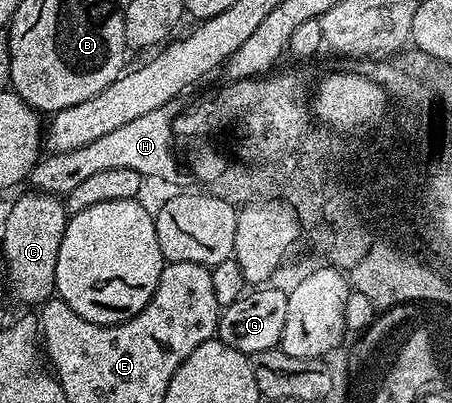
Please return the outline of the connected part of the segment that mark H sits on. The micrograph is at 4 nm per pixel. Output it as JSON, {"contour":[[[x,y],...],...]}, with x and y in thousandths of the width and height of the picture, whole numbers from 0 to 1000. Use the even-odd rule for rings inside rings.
{"contour":[[[385,256],[356,263],[347,273],[330,273],[330,283],[312,283],[312,293],[294,293],[294,303],[277,303],[277,313],[259,313],[259,323],[241,323],[223,342],[212,342],[166,372],[104,382],[80,407],[64,439],[66,454],[88,476],[146,481],[177,452],[188,452],[197,432],[215,432],[223,422],[285,417],[303,422],[319,442],[338,442],[356,452],[365,437],[387,437],[387,395],[392,377],[378,370],[385,293],[392,268]]]}

